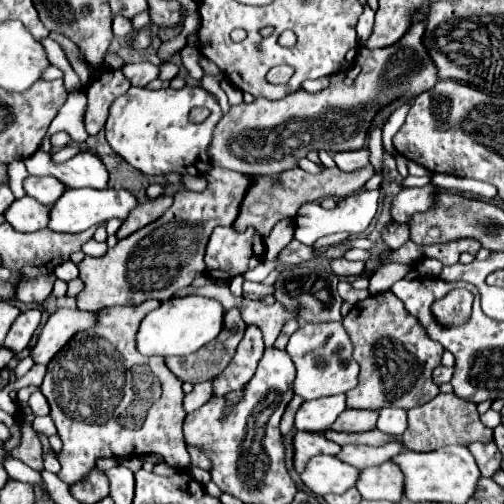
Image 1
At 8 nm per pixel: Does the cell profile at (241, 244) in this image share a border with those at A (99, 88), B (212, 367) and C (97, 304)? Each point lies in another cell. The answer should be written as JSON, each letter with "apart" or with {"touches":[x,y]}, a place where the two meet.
{"A":"apart","B":"apart","C":{"touches":[208,242]}}

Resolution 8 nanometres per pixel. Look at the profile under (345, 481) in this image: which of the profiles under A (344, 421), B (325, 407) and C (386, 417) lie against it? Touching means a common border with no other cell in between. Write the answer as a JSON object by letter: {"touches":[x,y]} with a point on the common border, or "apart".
{"A":"apart","B":"apart","C":"apart"}

